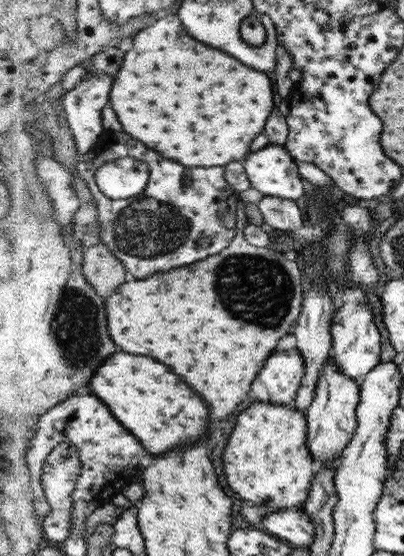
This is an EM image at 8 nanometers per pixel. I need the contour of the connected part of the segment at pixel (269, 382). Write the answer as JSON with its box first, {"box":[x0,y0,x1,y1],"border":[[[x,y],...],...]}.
{"box":[261,349,305,404],"border":[[[297,349],[283,350],[269,356],[269,364],[261,370],[261,382],[268,390],[270,402],[292,404],[305,367],[304,356]]]}

